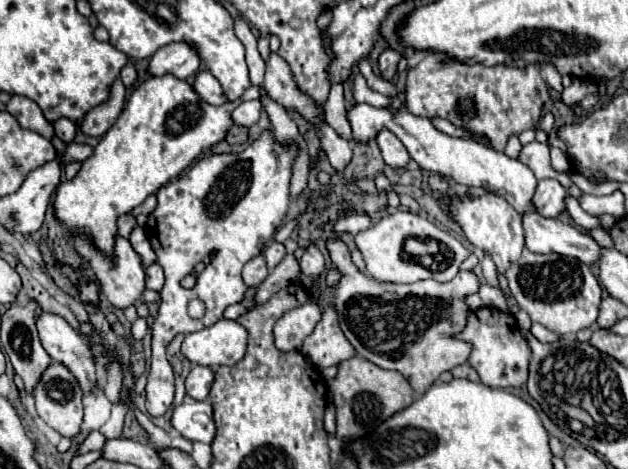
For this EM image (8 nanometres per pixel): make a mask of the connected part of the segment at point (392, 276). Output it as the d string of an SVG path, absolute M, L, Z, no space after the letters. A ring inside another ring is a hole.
M397 210L397 212L393 212L393 214L385 216L385 218L381 218L381 220L377 220L373 228L363 230L363 232L359 232L359 234L355 236L355 244L357 244L357 248L361 250L361 254L363 254L365 262L367 262L367 272L369 272L373 278L381 280L381 282L393 282L393 284L411 284L411 282L427 280L427 278L437 280L437 282L451 282L451 280L457 276L461 262L467 260L469 254L471 254L471 252L469 252L457 238L453 238L449 232L439 230L433 222L429 222L427 218L421 218L419 214L413 214L413 212L409 212L409 210ZM407 238L419 238L419 240L433 238L433 240L437 240L437 242L443 242L443 244L453 252L453 262L451 262L451 264L447 266L447 270L443 270L443 272L439 272L439 270L433 272L433 270L429 270L429 268L421 266L419 262L403 262L401 250L403 250L403 244L405 244Z

